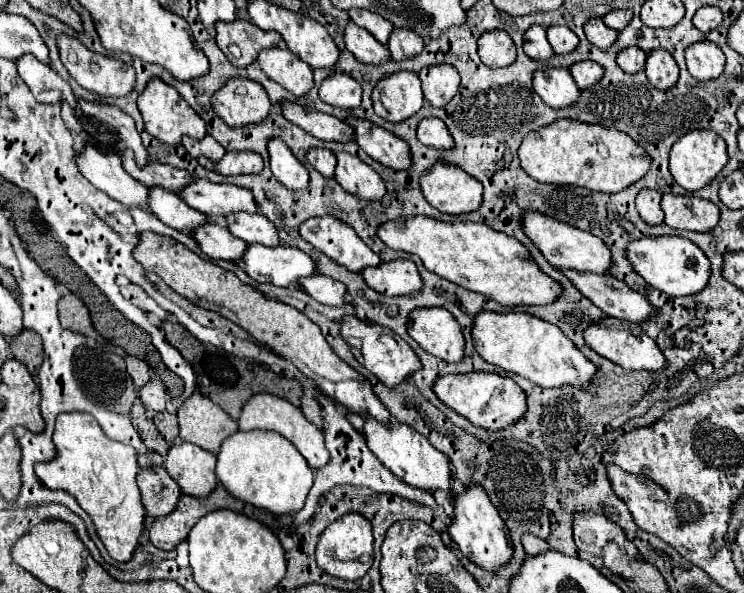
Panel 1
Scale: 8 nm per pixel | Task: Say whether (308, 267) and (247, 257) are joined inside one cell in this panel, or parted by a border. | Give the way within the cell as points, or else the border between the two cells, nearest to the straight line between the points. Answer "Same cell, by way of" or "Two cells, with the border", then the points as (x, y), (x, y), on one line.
Same cell, by way of (303, 267)

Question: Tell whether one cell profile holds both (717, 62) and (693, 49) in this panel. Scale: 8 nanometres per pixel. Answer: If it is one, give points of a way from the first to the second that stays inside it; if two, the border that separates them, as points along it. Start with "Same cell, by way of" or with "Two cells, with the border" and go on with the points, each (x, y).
Same cell, by way of (703, 49)

